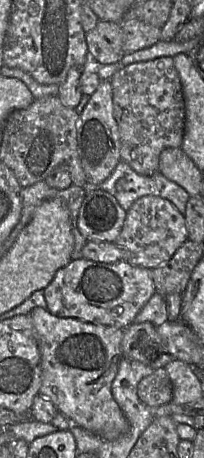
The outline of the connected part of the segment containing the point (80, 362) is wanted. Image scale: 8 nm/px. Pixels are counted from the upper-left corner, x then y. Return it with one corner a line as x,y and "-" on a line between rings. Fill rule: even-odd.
41,307
34,308
30,317
41,357
39,395
50,400
60,413
81,428
106,440
118,439
128,428
127,418
111,392
122,359
123,329
60,318

